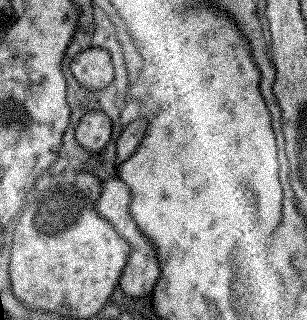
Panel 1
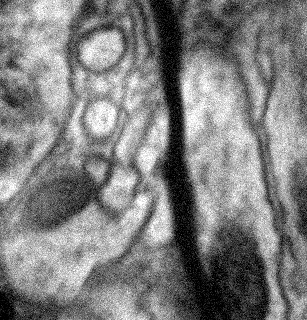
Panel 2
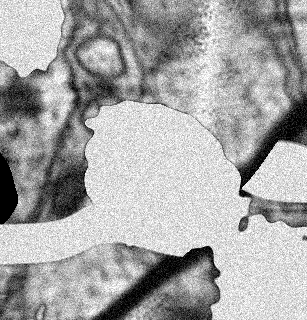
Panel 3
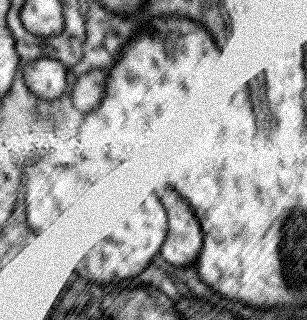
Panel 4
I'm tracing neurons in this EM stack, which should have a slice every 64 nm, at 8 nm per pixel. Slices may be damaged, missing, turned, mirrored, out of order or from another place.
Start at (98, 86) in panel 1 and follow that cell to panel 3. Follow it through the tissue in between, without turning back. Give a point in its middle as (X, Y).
(101, 58)

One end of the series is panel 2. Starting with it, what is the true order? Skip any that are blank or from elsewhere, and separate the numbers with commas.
2, 1, 3, 4

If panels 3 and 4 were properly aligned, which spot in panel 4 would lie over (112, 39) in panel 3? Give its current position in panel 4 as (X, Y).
(55, 0)

